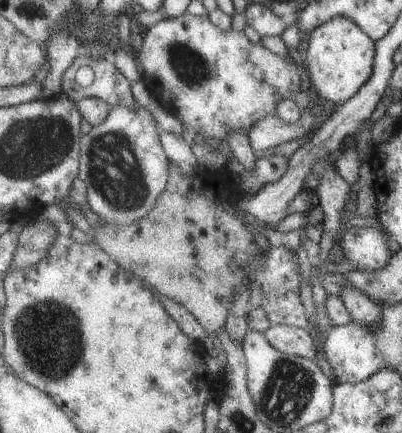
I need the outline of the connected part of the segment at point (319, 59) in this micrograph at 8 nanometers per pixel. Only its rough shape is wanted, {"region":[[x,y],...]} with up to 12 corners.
{"region":[[350,17],[311,32],[310,80],[336,106],[374,72],[377,41]]}

